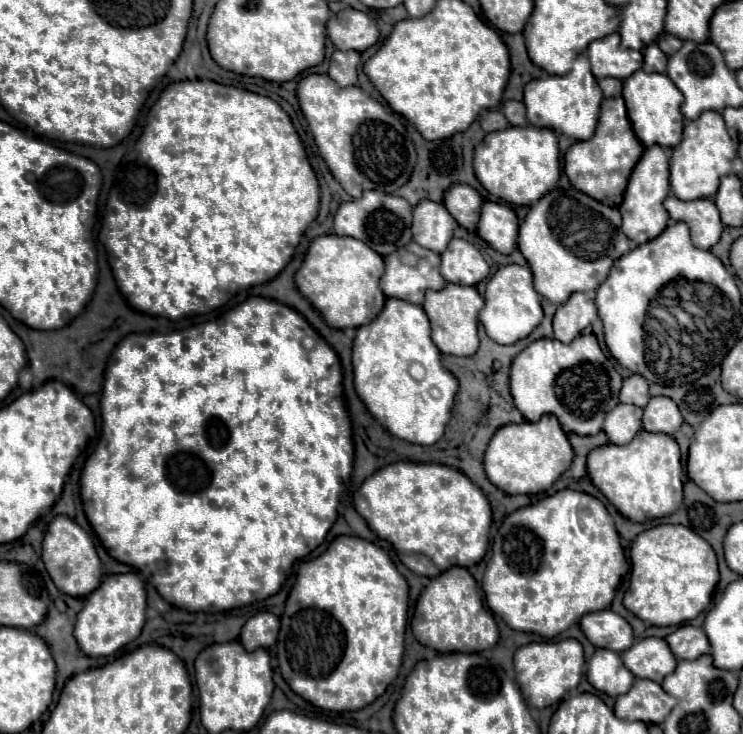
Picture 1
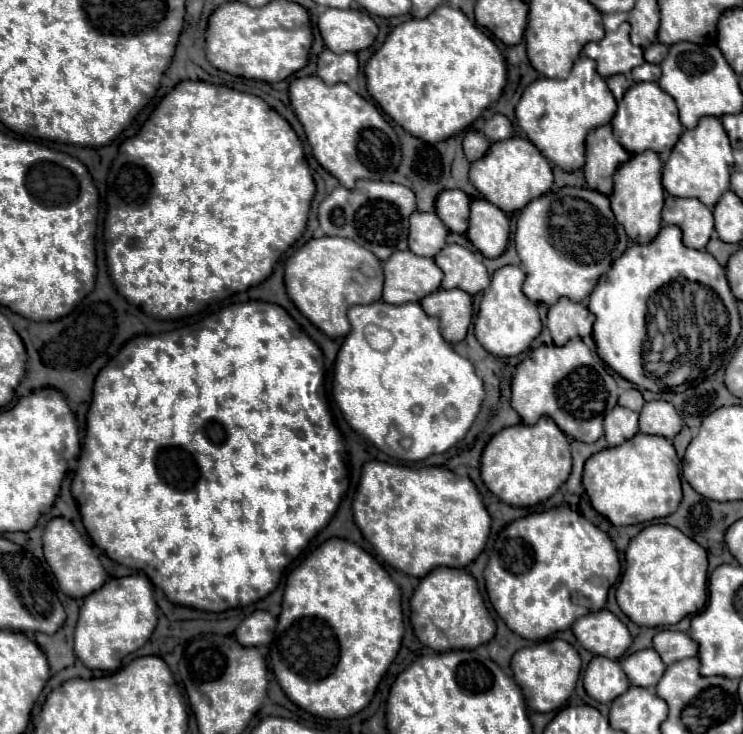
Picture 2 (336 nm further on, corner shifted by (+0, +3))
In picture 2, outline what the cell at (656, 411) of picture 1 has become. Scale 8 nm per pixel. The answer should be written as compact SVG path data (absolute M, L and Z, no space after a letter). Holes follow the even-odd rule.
M664 400L646 402L640 412L640 432L658 434L672 440L682 428L682 418L676 408Z

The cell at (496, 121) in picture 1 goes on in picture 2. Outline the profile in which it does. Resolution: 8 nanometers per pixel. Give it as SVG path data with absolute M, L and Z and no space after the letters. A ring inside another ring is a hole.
M466 132L464 136L464 156L468 158L468 162L474 162L478 158L482 158L490 148L490 140L486 140L486 136L482 136L482 132Z

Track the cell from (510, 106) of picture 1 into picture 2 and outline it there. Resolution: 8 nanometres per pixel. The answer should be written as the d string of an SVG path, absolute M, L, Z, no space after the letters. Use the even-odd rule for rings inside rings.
M494 114L490 120L486 120L484 136L490 142L500 142L500 140L510 138L512 136L512 124L510 124L510 120L506 116L502 116L502 114Z

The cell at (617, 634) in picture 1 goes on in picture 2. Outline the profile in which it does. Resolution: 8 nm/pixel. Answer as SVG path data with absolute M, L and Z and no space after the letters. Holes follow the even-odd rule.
M600 610L578 618L572 632L582 648L610 660L622 658L632 642L628 628L610 610Z

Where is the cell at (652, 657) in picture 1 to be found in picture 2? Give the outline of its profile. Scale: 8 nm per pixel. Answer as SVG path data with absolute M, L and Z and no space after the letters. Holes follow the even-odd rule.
M654 648L634 652L628 658L620 660L620 664L622 664L622 670L626 672L630 684L640 686L640 688L656 686L666 670L666 664L662 664L662 660L658 660L658 654L654 652Z

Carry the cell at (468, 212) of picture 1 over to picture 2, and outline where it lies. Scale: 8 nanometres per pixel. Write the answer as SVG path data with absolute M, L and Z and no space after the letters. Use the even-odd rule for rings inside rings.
M444 190L436 198L436 214L450 232L464 234L468 230L470 198L462 190Z

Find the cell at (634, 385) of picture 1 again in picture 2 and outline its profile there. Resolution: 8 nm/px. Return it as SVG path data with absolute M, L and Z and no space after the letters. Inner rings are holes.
M632 388L632 390L626 390L626 392L620 394L618 404L624 406L624 408L630 408L634 412L640 412L642 406L644 406L644 398L642 398L642 394L636 388Z

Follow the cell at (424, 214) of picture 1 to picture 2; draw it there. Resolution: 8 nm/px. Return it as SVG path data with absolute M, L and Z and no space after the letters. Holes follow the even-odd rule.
M414 212L414 216L410 216L408 244L416 256L436 256L444 248L446 236L448 228L434 212Z

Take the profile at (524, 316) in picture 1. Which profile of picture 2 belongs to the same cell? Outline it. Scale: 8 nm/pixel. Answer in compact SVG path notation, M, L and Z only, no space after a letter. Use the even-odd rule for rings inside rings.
M502 266L492 274L492 284L482 296L478 316L474 322L474 334L476 340L482 344L482 348L494 356L502 358L502 356L518 356L526 352L532 340L542 330L536 304L530 302L522 292L524 278L526 274L520 266Z

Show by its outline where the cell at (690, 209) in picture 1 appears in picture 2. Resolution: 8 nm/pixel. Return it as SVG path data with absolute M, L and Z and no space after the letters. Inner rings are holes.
M668 196L662 208L662 220L678 226L684 234L682 242L694 250L704 250L714 230L712 210L694 198Z

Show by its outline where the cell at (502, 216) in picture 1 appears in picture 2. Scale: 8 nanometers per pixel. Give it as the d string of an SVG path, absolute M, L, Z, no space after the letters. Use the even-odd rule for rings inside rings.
M472 200L470 226L466 236L472 246L480 250L486 258L498 258L508 246L510 220L500 208L494 208L494 204L490 204L488 200Z

